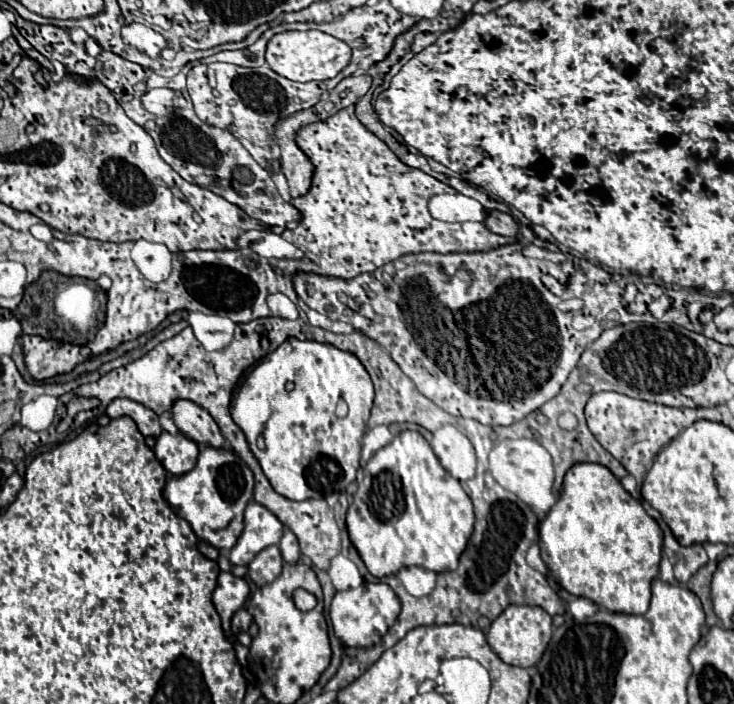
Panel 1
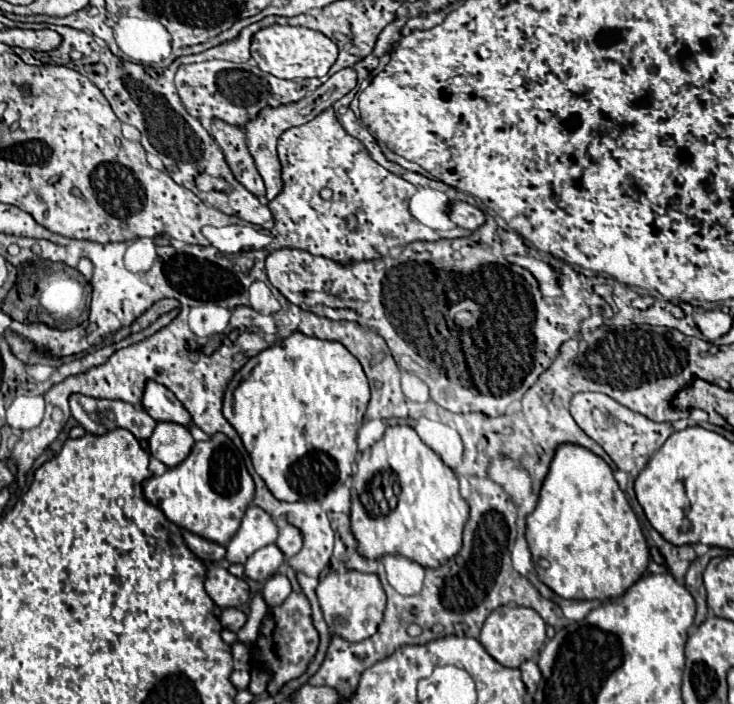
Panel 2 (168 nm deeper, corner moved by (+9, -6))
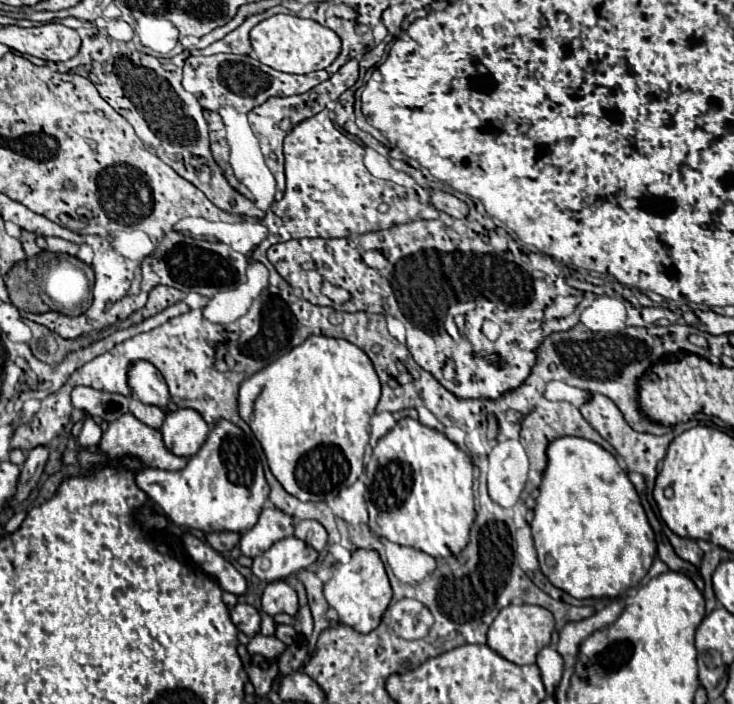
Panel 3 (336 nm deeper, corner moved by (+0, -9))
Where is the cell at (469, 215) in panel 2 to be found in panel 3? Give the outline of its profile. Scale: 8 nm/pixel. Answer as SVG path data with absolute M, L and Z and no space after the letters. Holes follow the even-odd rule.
M431 190L431 206L439 212L453 216L453 218L465 218L467 216L465 202L461 202L457 196L441 192L441 190Z

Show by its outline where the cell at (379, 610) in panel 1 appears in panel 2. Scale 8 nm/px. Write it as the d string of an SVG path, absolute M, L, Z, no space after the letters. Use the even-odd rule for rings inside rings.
M346 571L346 573L330 573L316 587L316 595L324 613L324 621L330 631L350 643L364 641L378 631L378 623L384 617L386 609L386 593L380 585L380 579L370 573Z

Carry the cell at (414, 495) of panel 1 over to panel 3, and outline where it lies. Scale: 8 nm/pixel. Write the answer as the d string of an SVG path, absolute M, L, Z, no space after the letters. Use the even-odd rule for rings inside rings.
M401 418L377 442L377 446L373 448L373 456L377 458L379 466L367 490L371 530L395 544L423 550L433 558L447 558L449 554L461 552L469 540L469 528L475 520L471 458L443 432L429 428L413 418Z

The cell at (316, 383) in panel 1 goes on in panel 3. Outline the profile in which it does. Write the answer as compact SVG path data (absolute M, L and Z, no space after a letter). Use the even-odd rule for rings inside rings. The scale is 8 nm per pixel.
M309 336L301 346L293 348L291 352L287 352L279 360L271 362L265 368L265 372L267 372L267 382L265 382L261 394L255 400L253 420L249 422L249 426L251 426L253 434L257 436L257 440L263 446L263 452L267 456L267 462L269 462L269 468L271 468L273 476L283 484L283 488L289 494L301 498L303 502L307 502L307 500L311 500L311 502L331 502L339 494L341 488L351 486L363 472L363 456L365 456L365 448L369 444L369 420L375 414L375 406L377 406L379 394L381 394L381 384L379 384L379 378L375 374L375 368L371 364L369 356L359 346L351 344L349 340L337 340L337 338L327 338L327 336Z

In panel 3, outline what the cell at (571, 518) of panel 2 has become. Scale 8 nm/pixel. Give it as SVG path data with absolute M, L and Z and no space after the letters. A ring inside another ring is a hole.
M563 436L555 438L547 446L547 468L539 484L539 496L533 508L535 516L531 520L531 532L539 562L551 554L555 566L541 566L547 580L571 594L573 598L617 598L625 590L635 588L647 576L653 558L657 554L655 534L647 522L641 498L631 484L627 472L617 464L615 456L601 448L599 444L577 438Z

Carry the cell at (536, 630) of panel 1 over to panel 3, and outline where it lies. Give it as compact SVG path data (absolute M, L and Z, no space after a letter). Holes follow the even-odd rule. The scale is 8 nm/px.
M509 604L507 608L501 608L493 624L489 626L487 632L487 644L493 648L497 654L507 658L513 664L533 664L535 656L541 648L549 646L551 634L555 628L553 614L543 608L543 606L533 606L533 604Z

